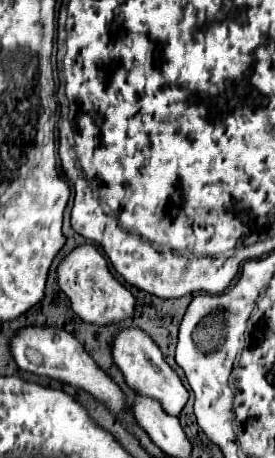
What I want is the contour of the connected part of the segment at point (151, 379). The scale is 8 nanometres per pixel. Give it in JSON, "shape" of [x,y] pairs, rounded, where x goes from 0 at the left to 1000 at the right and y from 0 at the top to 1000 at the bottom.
{"shape":[[[455,714],[455,718],[425,723],[404,745],[404,779],[411,779],[411,793],[440,806],[462,841],[484,841],[484,849],[498,849],[505,858],[585,876],[585,884],[607,902],[622,902],[622,906],[658,902],[658,893],[673,889],[673,880],[687,871],[687,858],[665,845],[644,814],[593,784],[593,771],[571,758],[571,749],[520,718]]]}

